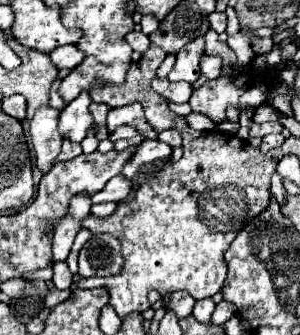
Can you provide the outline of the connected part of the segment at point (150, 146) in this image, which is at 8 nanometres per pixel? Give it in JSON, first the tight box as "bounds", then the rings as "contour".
{"bounds":[123,139,173,177],"contour":[[[145,139],[137,151],[139,151],[139,153],[135,153],[133,159],[131,159],[131,161],[125,165],[125,169],[123,169],[123,175],[125,175],[125,177],[135,177],[137,169],[139,169],[141,165],[145,165],[145,163],[153,163],[153,161],[157,161],[157,159],[167,159],[167,157],[171,157],[171,151],[173,151],[173,149],[171,149],[169,145],[161,145],[159,139]]]}

